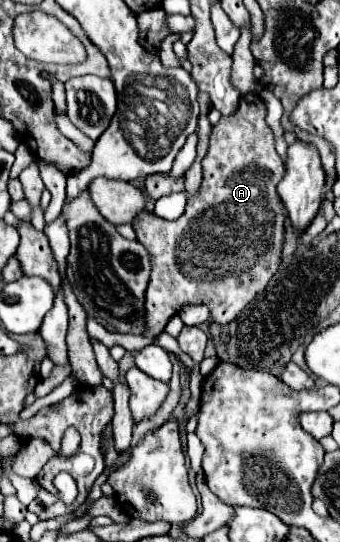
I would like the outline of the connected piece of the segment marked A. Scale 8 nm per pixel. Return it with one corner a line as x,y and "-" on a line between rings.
248,93
242,97
240,101
240,107
236,113
228,115
228,117
220,117
220,121
212,127
212,135
210,135
210,149
202,161
202,171
204,171
204,179
202,179
202,185
198,189
196,195
188,195
188,201
186,201
186,211
182,217
178,217
176,221
164,221
160,217
140,217
134,221
134,231
136,231
136,239
144,245
144,249
150,253
150,263
152,263
152,273
150,273
150,281
148,281
148,287
146,287
146,333
144,337
156,337
158,333
164,331
166,323
170,321
172,315
176,315
184,305
206,305
210,309
210,315
212,315
212,321
216,323
230,323
262,289
266,289
268,281
274,277
274,273
278,271
278,265
280,265
280,257
282,257
282,245
284,245
284,205
282,205
282,199
278,197
278,183
282,179
282,173
284,173
284,163
280,159
280,155
276,153
274,149
274,137
272,137
272,131
268,129
266,121
266,107
264,107
264,101
256,95
256,93

